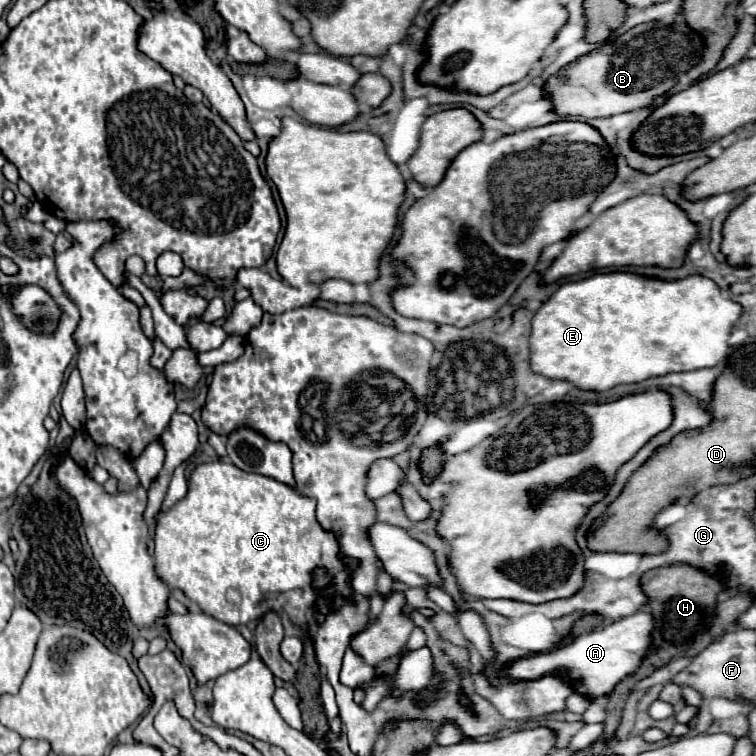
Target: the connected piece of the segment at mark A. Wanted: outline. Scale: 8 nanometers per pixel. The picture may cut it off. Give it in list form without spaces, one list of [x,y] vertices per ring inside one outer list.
[[[638,611],[606,627],[584,633],[572,639],[568,645],[558,647],[554,651],[516,659],[506,667],[506,675],[512,681],[532,681],[532,679],[540,679],[542,675],[554,673],[556,669],[566,669],[574,693],[592,701],[602,695],[608,695],[616,683],[620,683],[624,677],[632,675],[640,667],[644,655],[652,647],[652,629],[654,629],[652,615],[648,611]]]

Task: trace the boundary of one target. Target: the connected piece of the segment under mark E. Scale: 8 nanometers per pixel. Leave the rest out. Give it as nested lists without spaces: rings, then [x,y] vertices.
[[[598,273],[582,281],[564,283],[534,315],[530,367],[548,379],[568,381],[582,391],[598,393],[668,373],[716,367],[728,353],[728,337],[740,313],[742,307],[724,297],[718,285],[702,275],[668,283],[634,273]]]

